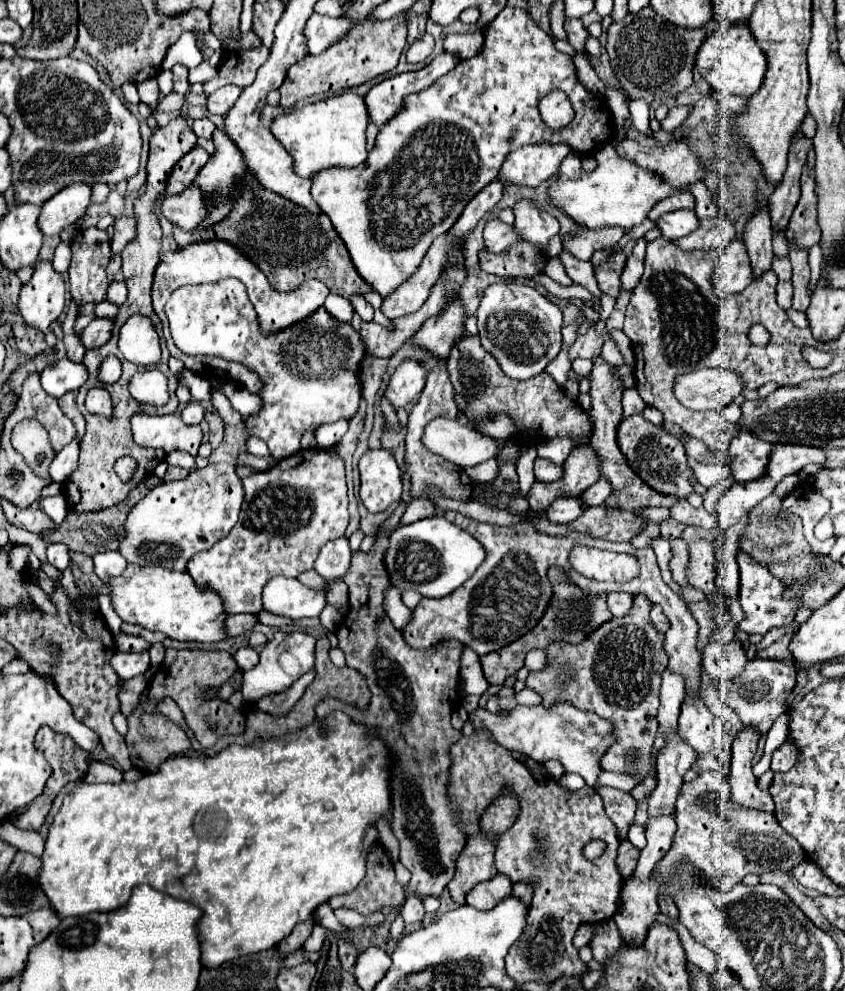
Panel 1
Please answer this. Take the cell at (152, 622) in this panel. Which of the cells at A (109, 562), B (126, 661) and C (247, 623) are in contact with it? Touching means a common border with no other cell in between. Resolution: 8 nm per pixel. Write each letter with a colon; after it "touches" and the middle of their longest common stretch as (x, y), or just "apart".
A: touches (118, 575)
B: apart
C: touches (226, 626)

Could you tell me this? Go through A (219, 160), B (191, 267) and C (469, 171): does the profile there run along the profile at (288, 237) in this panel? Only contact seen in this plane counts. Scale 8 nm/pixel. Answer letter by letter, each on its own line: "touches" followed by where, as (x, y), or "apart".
A: touches (219, 220)
B: touches (258, 265)
C: touches (346, 250)

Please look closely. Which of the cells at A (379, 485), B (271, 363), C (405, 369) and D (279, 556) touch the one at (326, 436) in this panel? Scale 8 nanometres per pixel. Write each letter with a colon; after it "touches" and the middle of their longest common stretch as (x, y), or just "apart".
A: apart
B: touches (331, 422)
C: apart
D: touches (323, 448)

